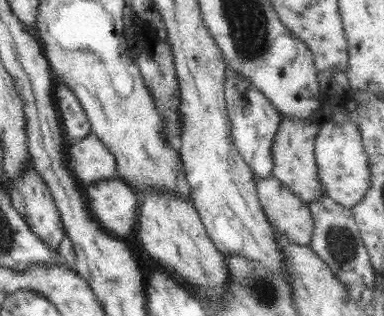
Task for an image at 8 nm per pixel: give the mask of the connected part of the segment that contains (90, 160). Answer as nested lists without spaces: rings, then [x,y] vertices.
[[[95,135],[66,145],[68,167],[81,183],[118,179],[115,156]]]

